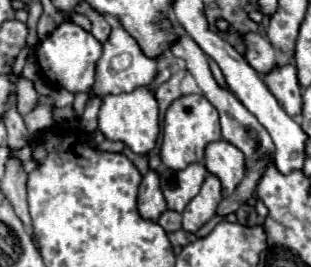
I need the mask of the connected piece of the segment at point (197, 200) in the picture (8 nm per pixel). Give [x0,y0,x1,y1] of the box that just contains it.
[182,176,222,232]

